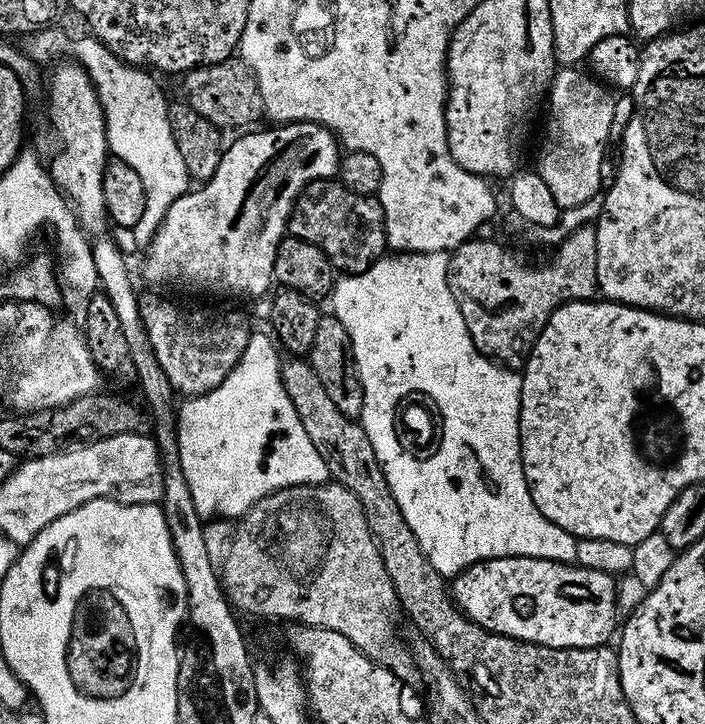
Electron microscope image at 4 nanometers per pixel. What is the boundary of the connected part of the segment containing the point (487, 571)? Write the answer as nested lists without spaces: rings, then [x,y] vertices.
[[[503,556],[461,570],[451,581],[450,595],[453,604],[487,632],[551,648],[598,648],[607,645],[618,628],[617,583],[617,577],[602,574],[602,570],[586,570],[575,562],[563,564],[546,558]]]

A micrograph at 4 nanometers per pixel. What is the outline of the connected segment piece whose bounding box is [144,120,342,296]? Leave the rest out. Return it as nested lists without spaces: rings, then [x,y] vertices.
[[[293,120],[281,123],[279,126],[268,127],[272,128],[264,128],[261,132],[245,131],[240,134],[245,134],[245,136],[238,137],[233,144],[231,141],[225,147],[222,162],[218,162],[218,170],[214,170],[212,177],[178,197],[173,205],[166,210],[165,217],[162,218],[161,224],[153,236],[152,244],[146,249],[148,257],[144,260],[144,276],[150,283],[157,284],[160,288],[168,288],[173,284],[176,288],[197,288],[200,292],[229,292],[232,296],[260,296],[268,287],[273,287],[274,254],[286,235],[288,215],[292,212],[292,204],[298,198],[300,191],[310,182],[326,180],[335,177],[339,173],[342,148],[329,128],[324,128],[321,124],[315,124],[314,122]]]

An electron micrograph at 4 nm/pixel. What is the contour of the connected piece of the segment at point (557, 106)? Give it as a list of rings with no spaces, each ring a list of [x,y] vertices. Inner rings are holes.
[[[564,66],[552,77],[546,93],[548,121],[544,124],[544,141],[534,164],[534,171],[546,182],[561,210],[590,203],[596,191],[598,196],[604,151],[610,148],[610,122],[614,122],[616,96],[595,75],[580,70],[576,66]]]

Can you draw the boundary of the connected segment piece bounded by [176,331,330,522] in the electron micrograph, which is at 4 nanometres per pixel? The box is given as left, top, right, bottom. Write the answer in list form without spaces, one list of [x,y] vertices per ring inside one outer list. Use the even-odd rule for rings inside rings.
[[[253,331],[249,335],[242,358],[218,387],[204,396],[185,399],[178,408],[176,437],[180,469],[186,478],[186,486],[190,486],[190,498],[194,498],[194,506],[205,522],[230,516],[239,518],[262,497],[279,488],[295,484],[326,484],[330,480],[322,454],[314,450],[314,442],[310,442],[310,434],[306,434],[302,427],[302,418],[298,418],[298,410],[294,410],[294,402],[290,402],[290,394],[286,394],[286,386],[280,381],[282,356],[277,341],[265,332]]]

